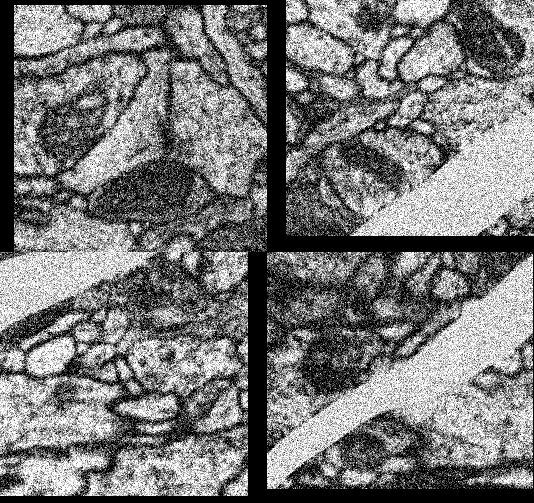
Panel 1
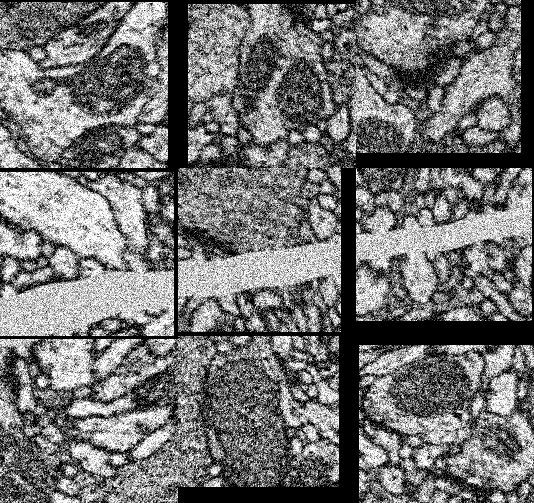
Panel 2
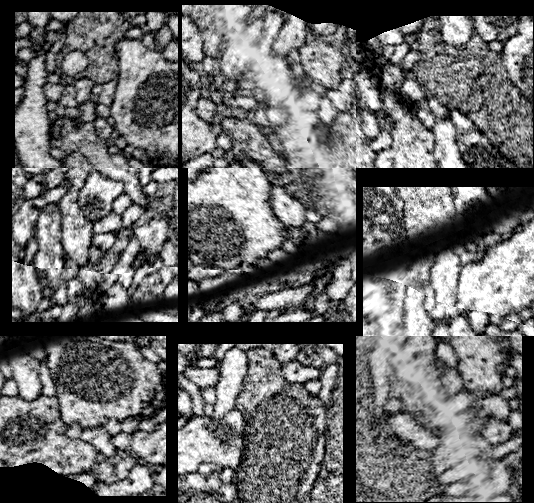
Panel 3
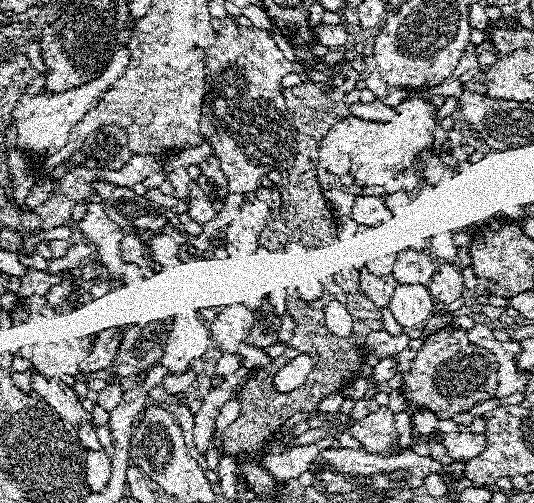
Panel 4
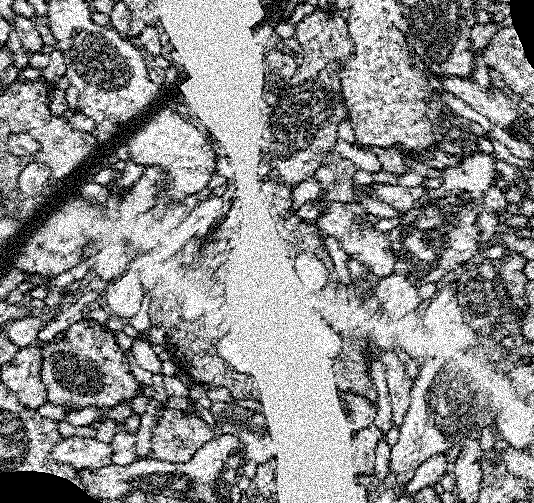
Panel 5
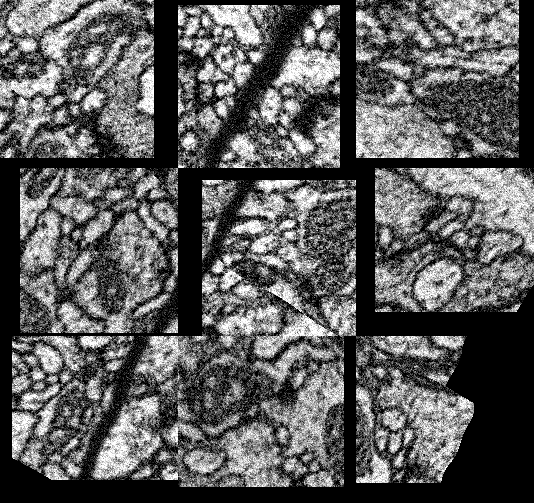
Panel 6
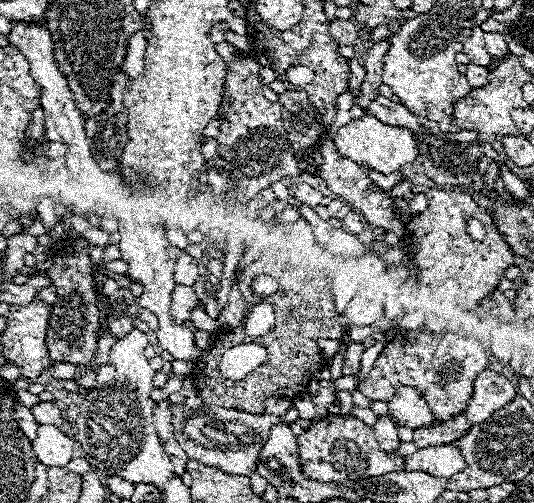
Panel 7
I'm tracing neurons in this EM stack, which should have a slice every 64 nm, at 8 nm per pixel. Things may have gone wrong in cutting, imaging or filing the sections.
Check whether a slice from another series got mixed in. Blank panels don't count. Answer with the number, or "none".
1

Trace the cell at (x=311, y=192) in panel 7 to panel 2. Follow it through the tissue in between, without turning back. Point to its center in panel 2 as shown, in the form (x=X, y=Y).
(x=340, y=125)

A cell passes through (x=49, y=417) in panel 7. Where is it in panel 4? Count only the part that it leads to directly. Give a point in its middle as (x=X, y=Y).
(x=108, y=401)

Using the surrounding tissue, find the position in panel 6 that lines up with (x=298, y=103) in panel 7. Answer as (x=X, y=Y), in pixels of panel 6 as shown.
(x=345, y=281)

